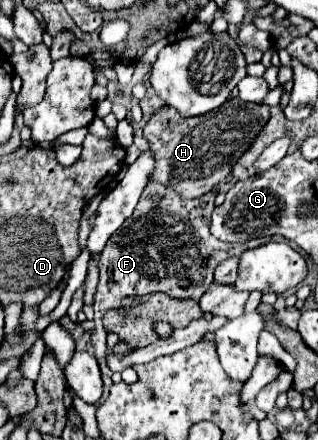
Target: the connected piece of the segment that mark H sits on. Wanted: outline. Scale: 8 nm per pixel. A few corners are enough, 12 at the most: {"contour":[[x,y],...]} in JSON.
{"contour":[[229,98],[181,118],[165,106],[143,128],[153,182],[185,198],[231,174],[269,106]]}

